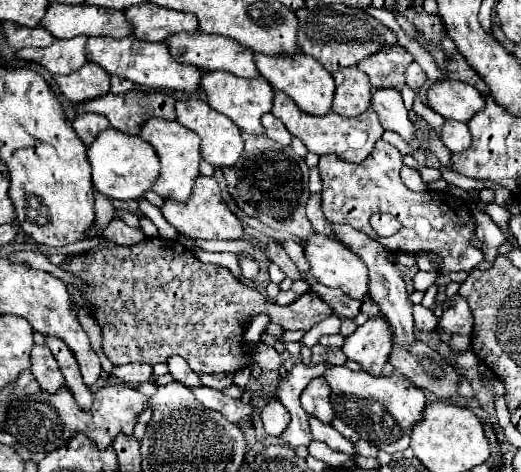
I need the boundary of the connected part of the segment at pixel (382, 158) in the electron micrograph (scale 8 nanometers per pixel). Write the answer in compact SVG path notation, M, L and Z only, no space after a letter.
M377 141L373 153L363 161L363 165L347 165L339 161L339 157L321 157L319 159L319 175L323 181L321 191L321 209L323 215L333 223L349 223L353 229L375 237L377 233L369 225L369 217L375 211L391 213L399 223L401 231L393 237L381 237L381 245L399 251L399 253L435 253L441 257L439 273L447 275L451 271L473 271L477 267L477 247L473 245L477 221L469 209L469 203L453 197L443 191L421 191L415 193L405 187L399 171L401 171L401 153L397 147Z

